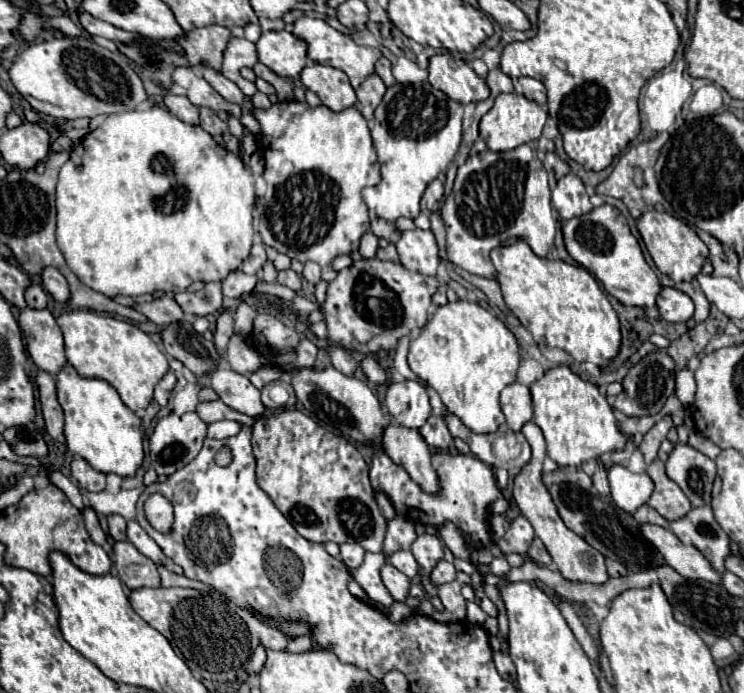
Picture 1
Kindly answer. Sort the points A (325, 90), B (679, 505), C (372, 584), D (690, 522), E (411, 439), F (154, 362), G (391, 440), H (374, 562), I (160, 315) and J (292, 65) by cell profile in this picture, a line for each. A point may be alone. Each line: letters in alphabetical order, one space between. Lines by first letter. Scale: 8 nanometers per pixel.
A
B
C H
D
E G
F
I
J

